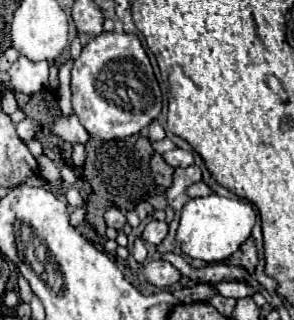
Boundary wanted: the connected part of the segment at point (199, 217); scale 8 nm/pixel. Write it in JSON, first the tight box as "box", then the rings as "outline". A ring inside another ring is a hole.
{"box":[177,194,255,262],"outline":[[[211,194],[205,198],[193,198],[183,206],[179,228],[177,228],[177,242],[181,250],[203,262],[221,262],[229,258],[239,246],[251,236],[251,228],[255,224],[255,210],[253,204],[247,200],[231,200],[219,194]]]}

